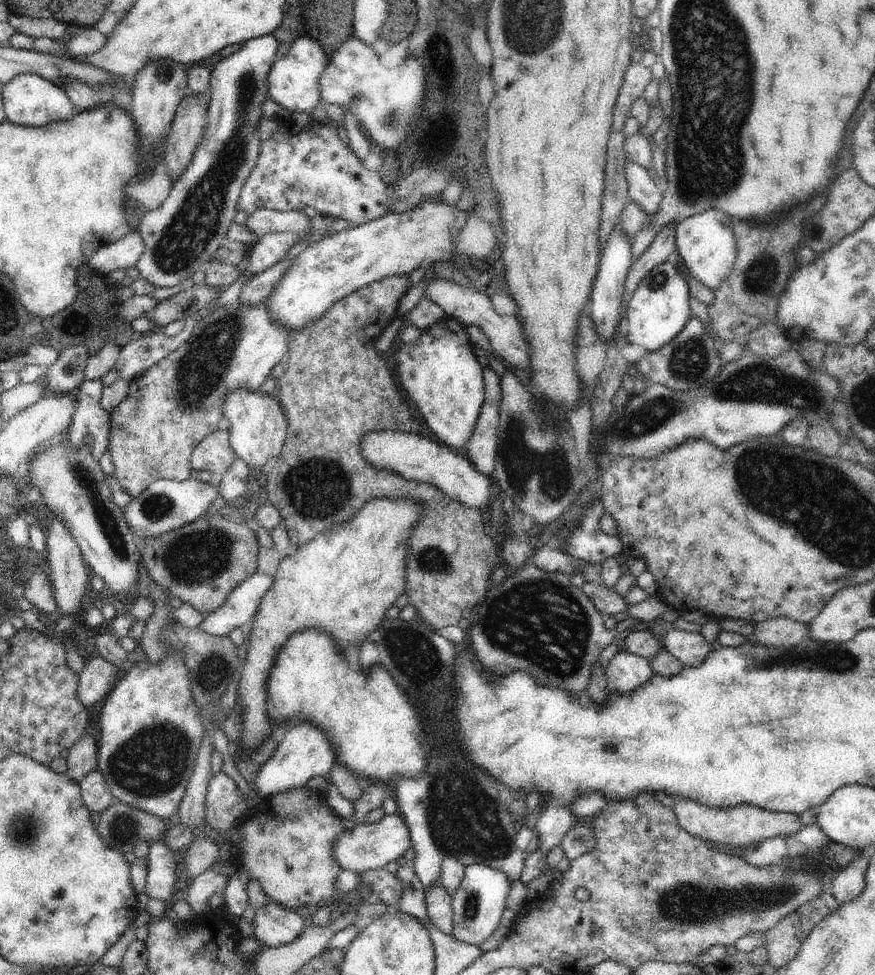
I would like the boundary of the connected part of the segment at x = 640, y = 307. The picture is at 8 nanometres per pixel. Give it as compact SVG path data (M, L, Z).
M666 261L654 267L640 282L628 302L626 340L630 344L644 346L649 351L668 344L687 323L690 316L689 287L674 269L674 263Z

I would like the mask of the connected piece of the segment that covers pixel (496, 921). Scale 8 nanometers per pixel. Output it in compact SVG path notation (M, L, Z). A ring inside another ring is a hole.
M474 863L465 867L462 882L451 896L455 928L454 934L450 934L450 936L481 947L481 944L486 942L500 926L500 918L507 908L506 898L508 898L508 892L513 883L508 873L490 865Z

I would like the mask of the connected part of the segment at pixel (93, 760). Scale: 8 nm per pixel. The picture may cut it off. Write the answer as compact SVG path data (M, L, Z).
M84 733L69 748L65 775L78 785L89 772L96 770L98 749L96 738Z

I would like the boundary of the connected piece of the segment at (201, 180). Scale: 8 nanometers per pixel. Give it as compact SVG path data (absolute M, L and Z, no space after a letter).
M270 33L248 42L240 49L212 66L209 78L211 98L207 102L207 124L197 146L194 158L179 176L170 190L168 198L154 210L141 216L138 230L145 244L145 251L135 264L141 276L155 288L172 288L202 269L219 249L227 236L228 228L236 218L241 190L257 165L261 150L258 129L263 117L263 104L269 99L269 74L277 58L278 41Z

